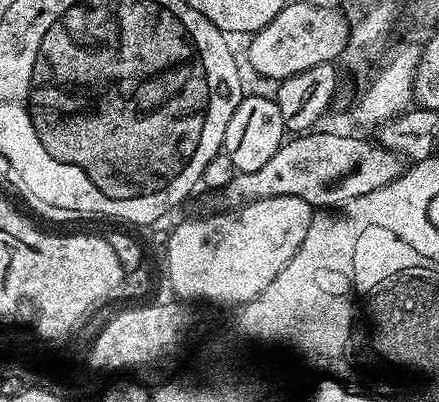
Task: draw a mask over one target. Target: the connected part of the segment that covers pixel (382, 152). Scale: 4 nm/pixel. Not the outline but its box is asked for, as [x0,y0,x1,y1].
[216,130,402,209]

